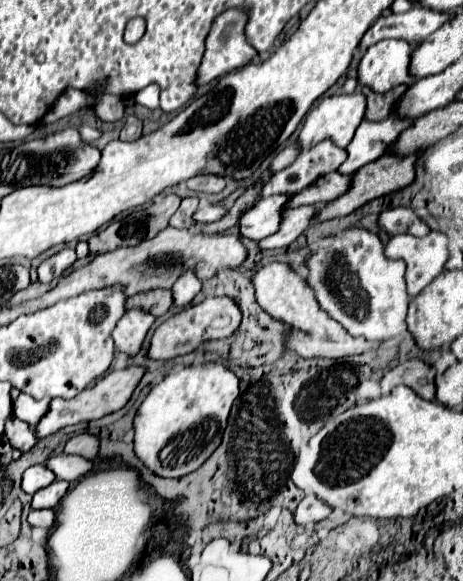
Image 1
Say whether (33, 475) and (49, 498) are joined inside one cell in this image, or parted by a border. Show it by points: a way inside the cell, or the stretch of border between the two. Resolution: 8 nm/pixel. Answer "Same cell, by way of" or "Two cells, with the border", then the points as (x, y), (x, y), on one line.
Two cells, with the border (33, 496), (34, 493), (37, 493), (40, 489), (45, 489), (48, 485), (54, 484), (54, 481), (57, 480)

